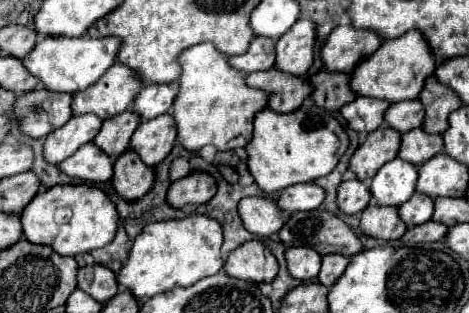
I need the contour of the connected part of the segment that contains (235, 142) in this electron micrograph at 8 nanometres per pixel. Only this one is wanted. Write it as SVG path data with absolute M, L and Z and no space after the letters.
M209 41L183 51L179 63L183 67L179 77L181 91L173 103L179 143L189 151L199 151L205 145L215 145L219 151L245 147L253 137L253 117L267 105L269 93L249 87L247 75L231 67L227 55L217 51Z

